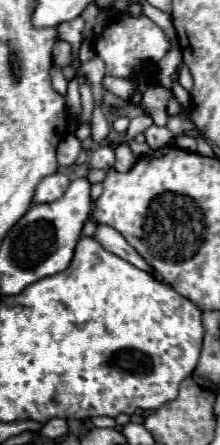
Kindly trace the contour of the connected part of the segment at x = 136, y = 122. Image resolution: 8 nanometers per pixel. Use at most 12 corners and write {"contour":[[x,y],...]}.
{"contour":[[147,114],[133,118],[125,144],[145,132],[153,120]]}

